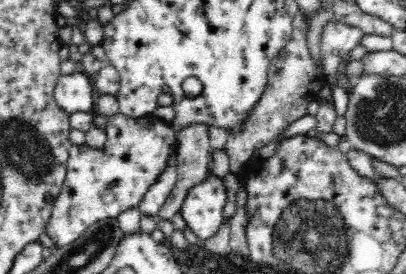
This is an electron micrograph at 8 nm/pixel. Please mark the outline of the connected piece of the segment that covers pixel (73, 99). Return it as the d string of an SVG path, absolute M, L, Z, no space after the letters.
M81 70L62 75L53 92L58 106L69 115L74 112L94 112L97 96L92 81L93 78Z

